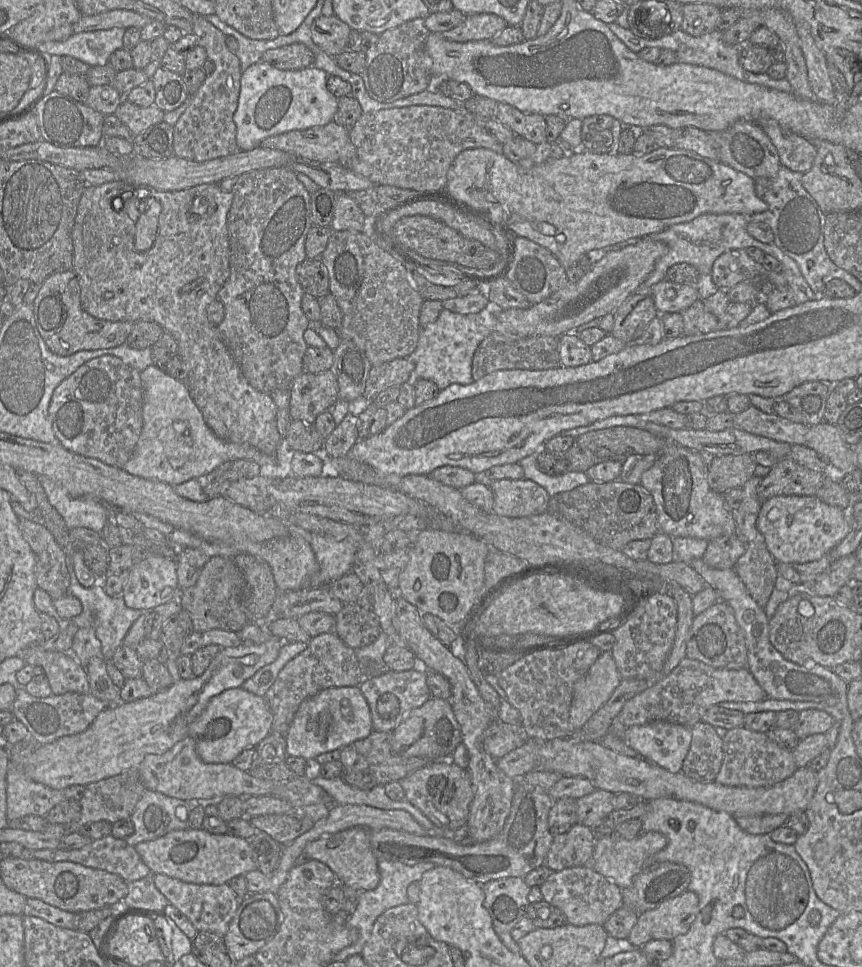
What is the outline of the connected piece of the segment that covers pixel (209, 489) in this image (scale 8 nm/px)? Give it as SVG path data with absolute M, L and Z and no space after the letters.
M232 459L224 462L202 479L203 491L208 499L224 496L232 483L260 474L262 474L262 468L256 462L247 459Z

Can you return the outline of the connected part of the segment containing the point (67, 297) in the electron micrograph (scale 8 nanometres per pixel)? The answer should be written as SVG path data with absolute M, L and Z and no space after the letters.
M71 269L49 276L34 300L33 315L38 331L48 348L60 356L70 356L82 350L114 348L125 344L133 329L130 321L107 321L95 318L81 307L80 287Z

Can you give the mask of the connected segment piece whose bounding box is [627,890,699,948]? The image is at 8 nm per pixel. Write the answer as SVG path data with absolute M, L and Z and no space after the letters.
M686 890L657 908L638 915L637 923L627 939L635 948L641 948L651 940L672 940L689 930L698 910L697 894Z

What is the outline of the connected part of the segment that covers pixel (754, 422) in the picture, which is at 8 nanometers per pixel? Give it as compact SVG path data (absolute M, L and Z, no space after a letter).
M754 406L734 415L734 427L748 433L790 445L805 445L810 426L794 423L775 413L767 414Z

